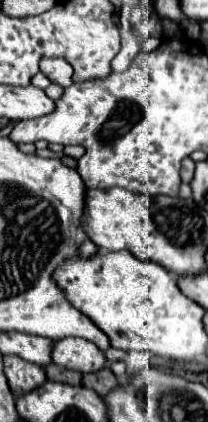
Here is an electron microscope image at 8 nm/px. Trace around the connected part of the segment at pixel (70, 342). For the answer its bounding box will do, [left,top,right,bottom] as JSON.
[53,338,107,374]

